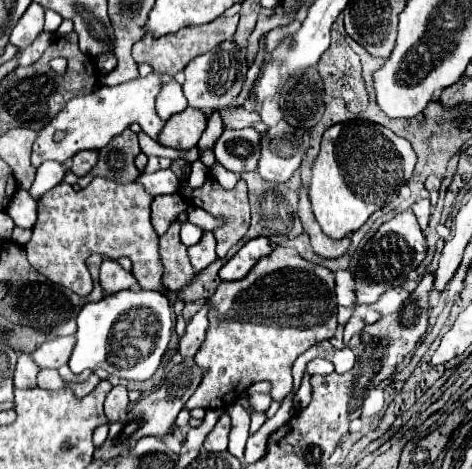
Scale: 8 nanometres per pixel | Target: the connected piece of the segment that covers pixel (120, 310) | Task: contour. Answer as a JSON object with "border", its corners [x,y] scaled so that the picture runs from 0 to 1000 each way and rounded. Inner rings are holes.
{"border":[[[256,618],[210,644],[189,644],[163,674],[163,733],[146,785],[155,797],[176,789],[227,789],[265,810],[316,810],[341,776],[367,704],[362,648],[345,623]]]}

